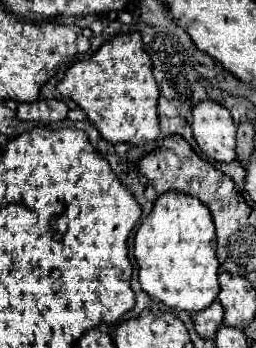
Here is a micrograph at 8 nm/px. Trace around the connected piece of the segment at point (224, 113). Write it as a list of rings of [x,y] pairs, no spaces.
[[[203,100],[193,108],[193,136],[203,154],[217,162],[235,160],[235,122],[227,108]]]

